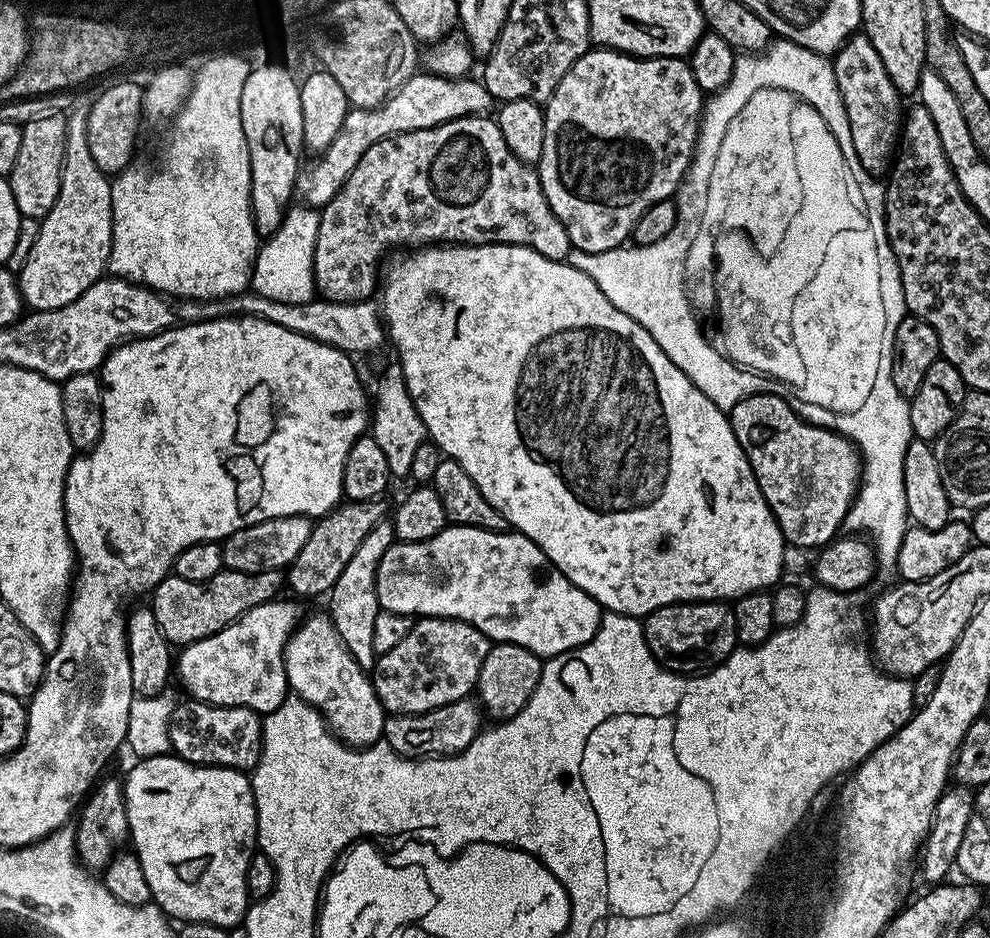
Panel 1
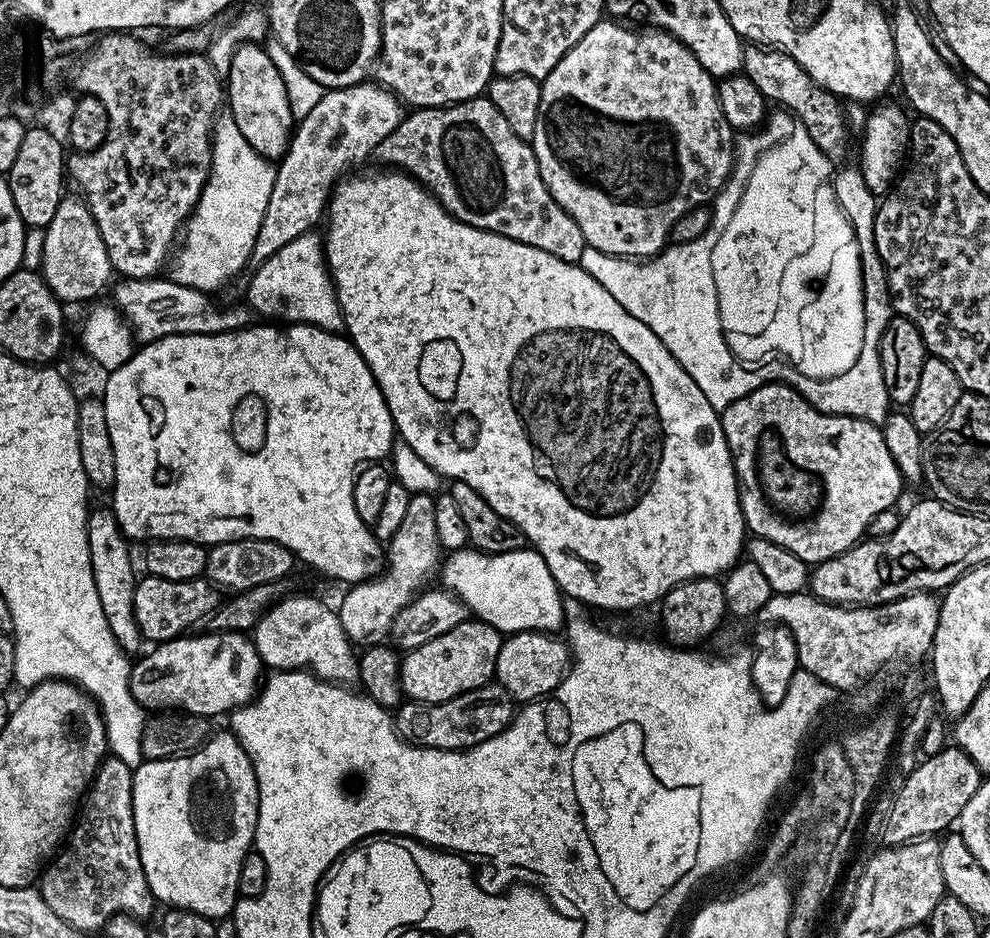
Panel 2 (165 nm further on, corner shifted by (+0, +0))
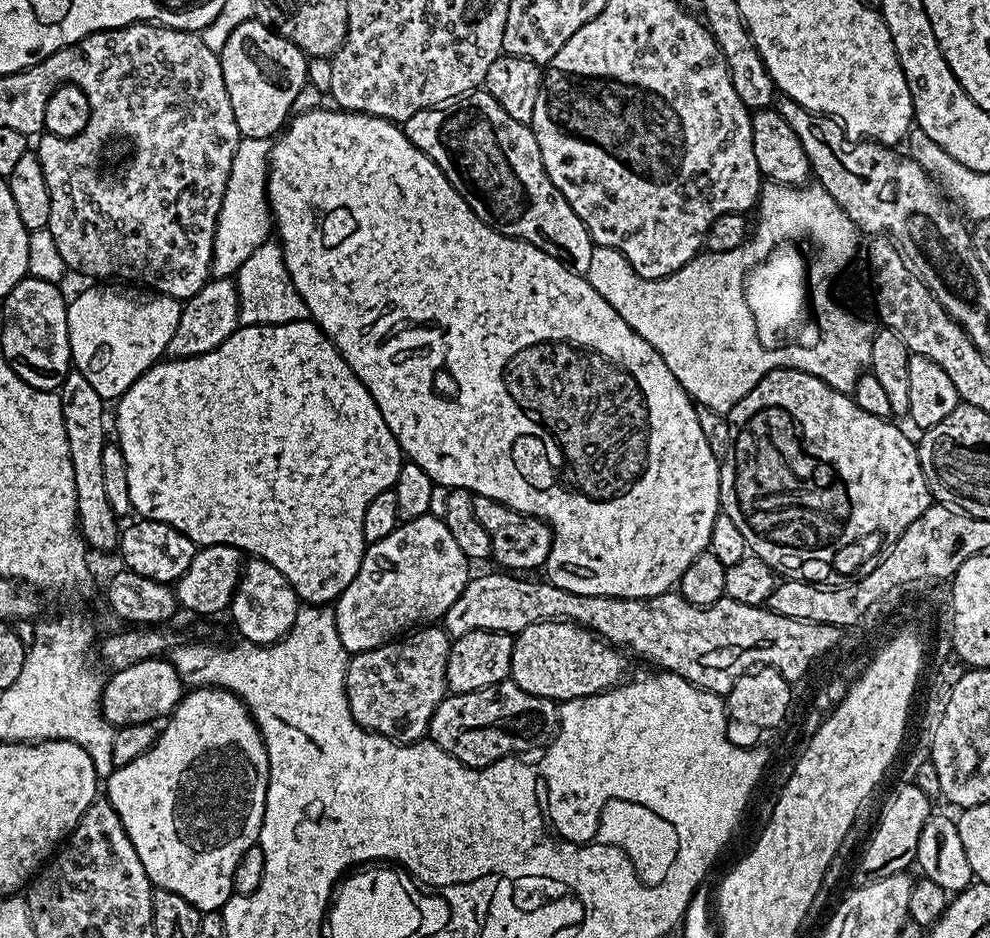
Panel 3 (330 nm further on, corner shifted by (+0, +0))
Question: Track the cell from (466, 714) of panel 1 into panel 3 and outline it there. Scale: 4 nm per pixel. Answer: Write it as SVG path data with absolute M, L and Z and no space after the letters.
M510 678L469 692L454 692L445 695L444 700L434 710L428 723L428 736L431 743L437 744L443 752L458 758L467 768L489 768L494 762L504 760L508 756L528 754L531 748L540 743L551 742L560 729L560 710L557 701L542 698L534 694L526 694Z

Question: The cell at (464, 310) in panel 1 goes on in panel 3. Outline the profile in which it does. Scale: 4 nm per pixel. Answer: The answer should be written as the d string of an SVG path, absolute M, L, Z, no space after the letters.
M312 108L309 112L302 113L301 116L299 114L293 115L283 131L275 137L266 181L268 206L274 221L275 235L280 235L278 243L284 249L286 270L290 274L302 302L306 302L312 323L317 324L328 335L336 349L342 354L342 358L346 358L350 370L354 370L354 374L360 379L362 386L366 386L366 390L374 398L382 418L386 418L386 426L390 426L390 430L395 434L396 441L400 444L401 453L411 463L422 466L422 470L426 470L426 474L430 474L430 478L437 485L444 485L449 490L465 488L467 492L477 496L494 498L514 510L525 512L528 516L537 516L539 520L545 520L552 527L552 549L546 565L546 579L549 584L562 586L562 590L574 590L574 594L617 596L618 598L650 598L675 589L680 583L686 566L690 566L690 562L694 562L694 558L698 558L698 554L709 551L715 518L722 512L720 506L721 461L718 456L716 460L715 454L712 453L712 444L708 441L703 426L700 425L699 414L696 413L698 411L697 405L687 390L680 385L678 378L674 378L674 374L670 374L670 366L666 366L666 362L662 362L658 350L654 346L650 346L650 342L643 340L624 321L622 314L618 314L618 310L614 310L614 306L610 306L610 302L606 302L606 298L602 298L602 294L598 294L598 290L594 290L594 286L590 286L590 282L581 273L573 272L568 265L563 264L558 258L538 250L538 246L525 240L517 240L515 236L504 236L501 232L495 232L490 226L482 223L478 214L474 214L474 210L470 210L470 206L464 201L462 194L458 194L458 190L454 190L454 186L450 186L446 174L442 174L442 170L438 170L436 163L426 154L422 154L422 150L415 148L410 142L410 138L406 138L403 127L399 123L383 120L377 116L368 116L365 112L346 112L328 108Z

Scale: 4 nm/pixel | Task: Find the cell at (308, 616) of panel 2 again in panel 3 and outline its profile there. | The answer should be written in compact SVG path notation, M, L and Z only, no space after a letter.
M249 559L243 565L240 584L232 596L230 617L243 639L250 644L275 644L294 626L298 597L286 578L265 560Z

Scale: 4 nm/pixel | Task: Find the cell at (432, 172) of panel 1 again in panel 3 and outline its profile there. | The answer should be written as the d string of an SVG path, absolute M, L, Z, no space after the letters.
M477 90L459 100L451 101L439 108L418 110L418 114L410 114L410 118L402 124L406 138L422 154L426 154L446 174L450 186L462 194L462 198L478 214L478 218L495 232L504 236L515 236L517 240L525 240L538 250L558 258L568 265L573 272L587 274L590 270L590 254L594 247L592 236L586 230L582 218L574 214L570 202L566 202L559 190L550 182L546 174L546 166L542 166L542 150L538 150L536 135L531 127L506 114L498 102L486 91Z

